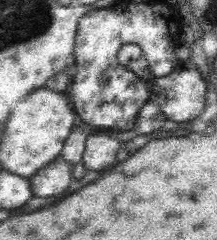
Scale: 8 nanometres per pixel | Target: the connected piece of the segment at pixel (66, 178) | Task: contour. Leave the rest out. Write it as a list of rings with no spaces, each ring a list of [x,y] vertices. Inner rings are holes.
[[[56,158],[50,166],[29,177],[32,194],[44,198],[44,196],[56,196],[64,192],[70,184],[70,174],[72,174],[70,164],[62,158]]]

